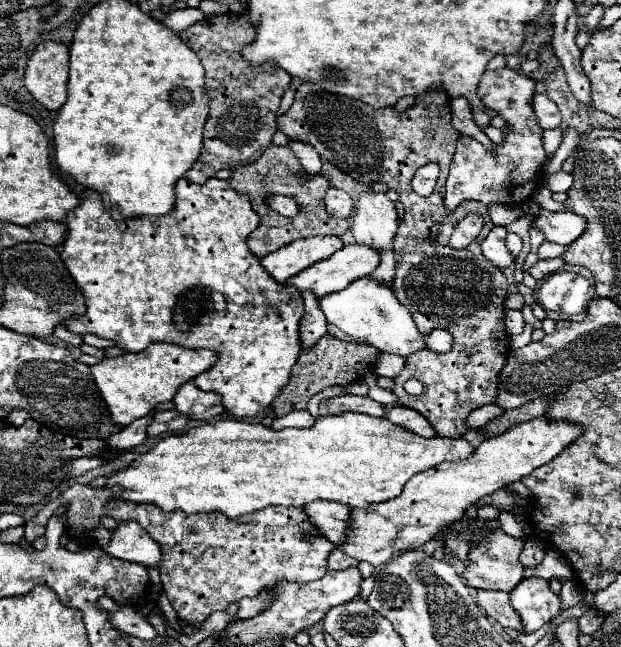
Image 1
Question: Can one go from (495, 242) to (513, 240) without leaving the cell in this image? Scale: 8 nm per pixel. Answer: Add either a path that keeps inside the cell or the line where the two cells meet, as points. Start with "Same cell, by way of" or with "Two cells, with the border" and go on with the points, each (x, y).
Two cells, with the border (508, 234), (505, 240), (505, 244), (507, 245), (509, 252), (511, 252), (511, 254), (516, 259)

